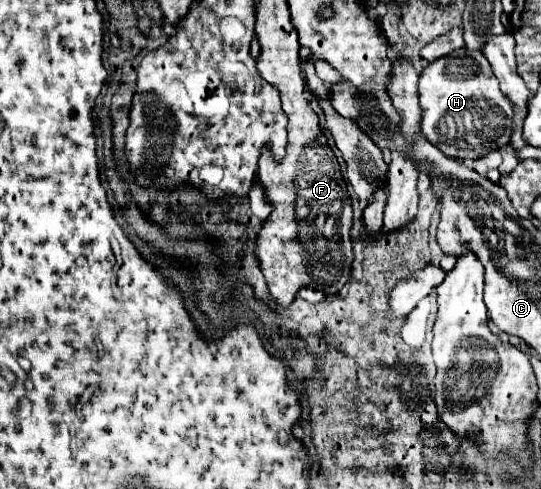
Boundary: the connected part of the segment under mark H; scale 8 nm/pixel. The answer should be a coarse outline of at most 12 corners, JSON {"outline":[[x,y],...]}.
{"outline":[[468,57],[418,83],[422,133],[452,159],[508,145],[512,103]]}

